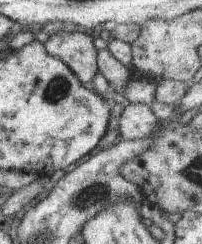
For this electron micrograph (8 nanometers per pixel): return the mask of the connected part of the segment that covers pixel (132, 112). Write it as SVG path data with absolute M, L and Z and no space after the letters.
M129 103L123 108L118 120L118 132L126 141L137 141L148 136L158 120L148 105Z

